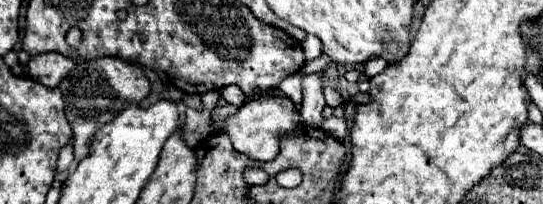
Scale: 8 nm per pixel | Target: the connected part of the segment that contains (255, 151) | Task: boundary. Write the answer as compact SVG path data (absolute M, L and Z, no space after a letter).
M259 95L247 101L235 115L227 117L223 123L211 123L211 133L229 135L233 149L255 161L271 161L279 153L281 137L291 129L295 129L299 123L301 123L301 115L287 97Z

